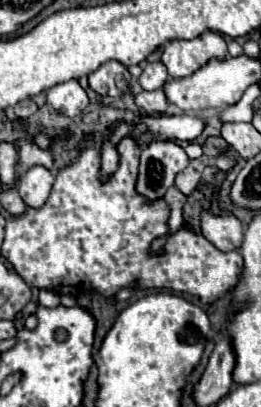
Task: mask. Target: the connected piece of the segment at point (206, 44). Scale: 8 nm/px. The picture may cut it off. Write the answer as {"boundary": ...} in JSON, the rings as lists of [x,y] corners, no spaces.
{"boundary":[[[202,32],[192,40],[172,40],[164,46],[162,62],[172,78],[196,72],[212,58],[226,58],[226,40],[218,32]]]}

